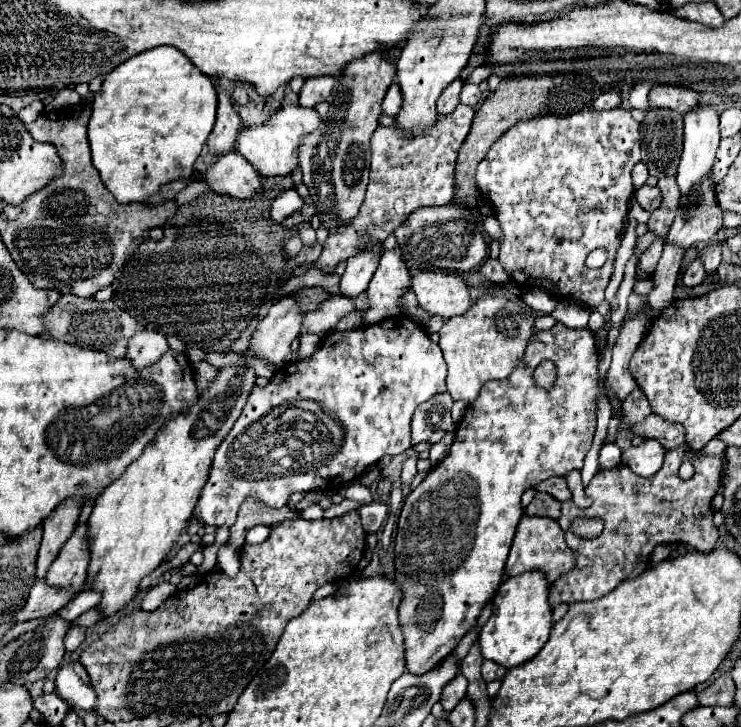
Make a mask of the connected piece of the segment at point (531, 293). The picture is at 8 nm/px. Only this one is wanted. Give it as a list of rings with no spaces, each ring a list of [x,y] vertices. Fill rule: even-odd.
[[[537,288],[527,290],[527,292],[523,294],[523,302],[525,302],[527,306],[531,306],[533,310],[543,312],[543,314],[551,314],[551,312],[555,310],[555,306],[557,306],[557,300],[555,300],[553,296],[549,296],[549,294],[545,294],[545,292],[539,292]]]

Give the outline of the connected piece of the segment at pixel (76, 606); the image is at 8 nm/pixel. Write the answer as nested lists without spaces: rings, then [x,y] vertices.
[[[85,590],[79,593],[61,610],[51,616],[61,616],[64,620],[73,621],[84,612],[94,608],[100,602],[101,596],[95,590]]]

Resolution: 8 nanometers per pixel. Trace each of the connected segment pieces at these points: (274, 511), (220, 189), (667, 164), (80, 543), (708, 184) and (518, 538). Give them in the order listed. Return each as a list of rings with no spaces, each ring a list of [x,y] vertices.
[[[245,500],[241,504],[237,522],[231,526],[231,536],[229,536],[229,544],[235,546],[235,550],[239,550],[245,544],[245,534],[257,526],[257,524],[277,524],[283,520],[291,520],[293,518],[293,510],[289,506],[283,508],[271,508],[267,504],[259,504],[259,500]]]
[[[227,152],[207,166],[203,172],[193,174],[195,180],[215,190],[215,194],[227,194],[235,198],[251,198],[261,188],[261,176],[253,166],[237,152]]]
[[[651,108],[641,122],[641,156],[655,178],[675,176],[683,152],[683,114],[665,108]]]
[[[79,524],[47,570],[45,582],[55,588],[81,588],[87,578],[87,524]]]
[[[709,174],[707,180],[695,184],[695,192],[687,192],[681,196],[667,242],[691,248],[695,242],[711,242],[721,226],[723,210],[717,204],[715,182]]]
[[[523,516],[513,538],[507,564],[505,564],[507,576],[519,576],[523,572],[539,570],[547,576],[549,582],[555,582],[559,576],[567,574],[571,568],[575,568],[575,554],[571,554],[569,546],[565,544],[563,530],[559,528],[559,524],[547,517]]]

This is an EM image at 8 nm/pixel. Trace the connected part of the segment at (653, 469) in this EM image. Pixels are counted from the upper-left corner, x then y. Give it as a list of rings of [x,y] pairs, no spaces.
[[[645,440],[639,446],[631,446],[623,450],[623,464],[629,466],[635,474],[643,478],[651,478],[663,466],[665,448],[657,440]]]

